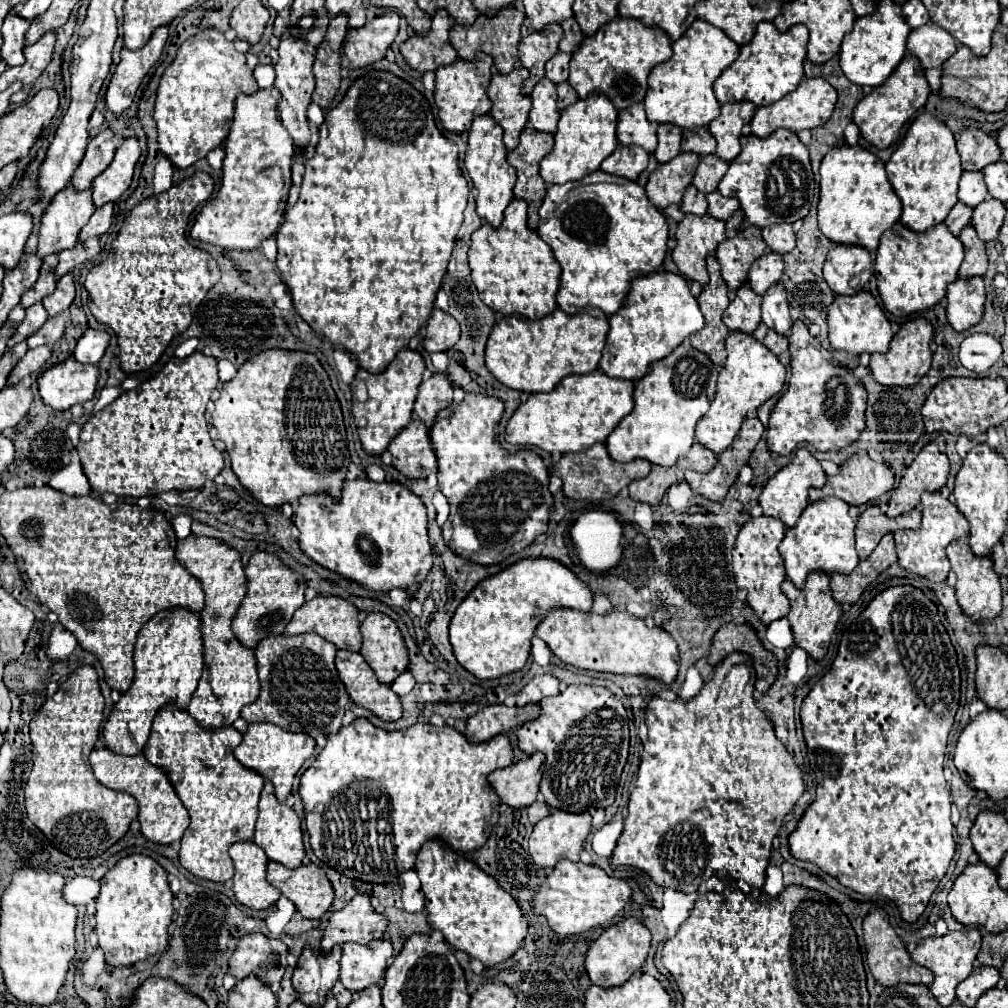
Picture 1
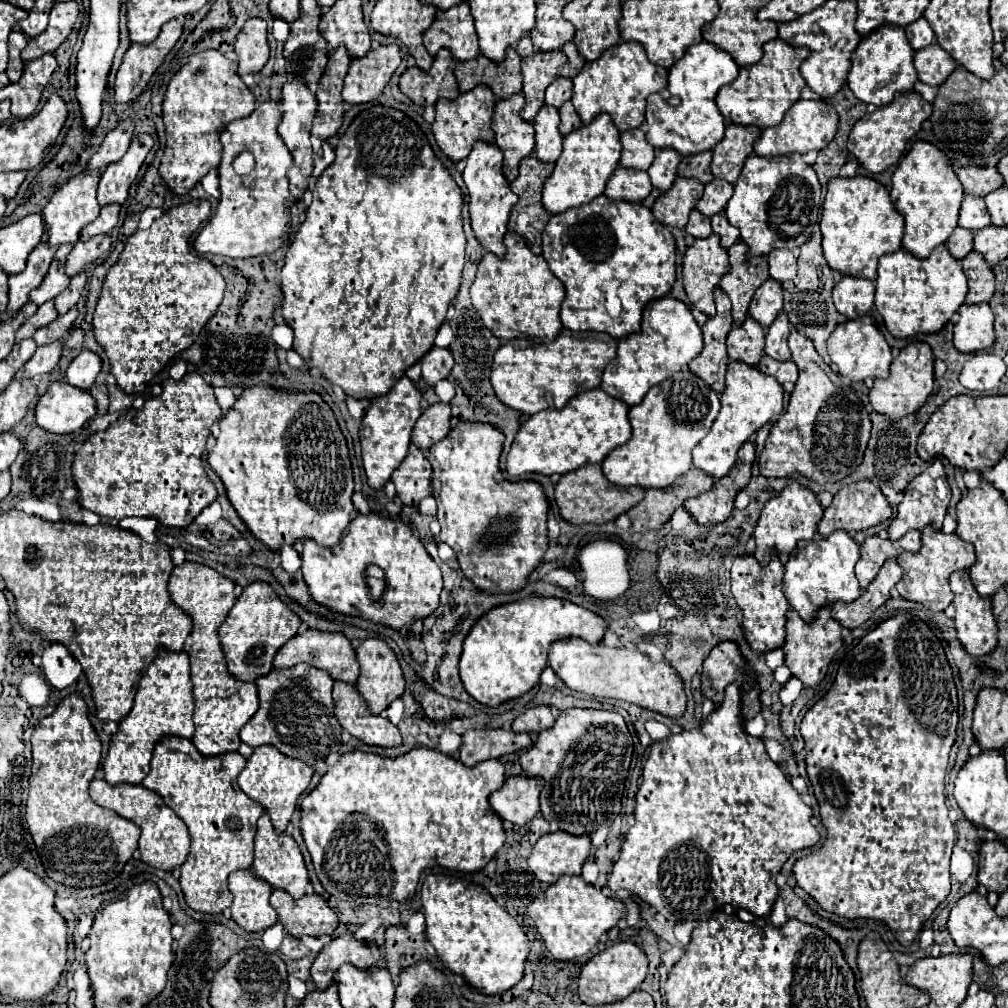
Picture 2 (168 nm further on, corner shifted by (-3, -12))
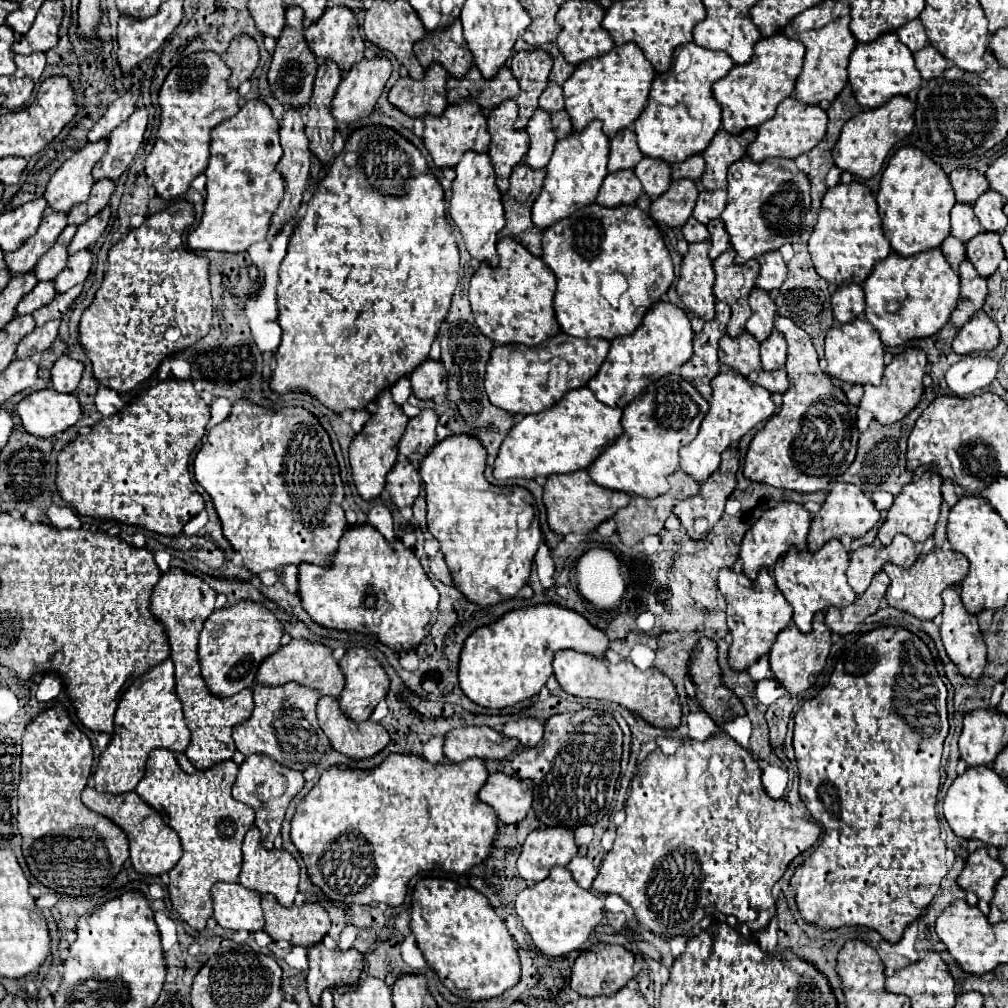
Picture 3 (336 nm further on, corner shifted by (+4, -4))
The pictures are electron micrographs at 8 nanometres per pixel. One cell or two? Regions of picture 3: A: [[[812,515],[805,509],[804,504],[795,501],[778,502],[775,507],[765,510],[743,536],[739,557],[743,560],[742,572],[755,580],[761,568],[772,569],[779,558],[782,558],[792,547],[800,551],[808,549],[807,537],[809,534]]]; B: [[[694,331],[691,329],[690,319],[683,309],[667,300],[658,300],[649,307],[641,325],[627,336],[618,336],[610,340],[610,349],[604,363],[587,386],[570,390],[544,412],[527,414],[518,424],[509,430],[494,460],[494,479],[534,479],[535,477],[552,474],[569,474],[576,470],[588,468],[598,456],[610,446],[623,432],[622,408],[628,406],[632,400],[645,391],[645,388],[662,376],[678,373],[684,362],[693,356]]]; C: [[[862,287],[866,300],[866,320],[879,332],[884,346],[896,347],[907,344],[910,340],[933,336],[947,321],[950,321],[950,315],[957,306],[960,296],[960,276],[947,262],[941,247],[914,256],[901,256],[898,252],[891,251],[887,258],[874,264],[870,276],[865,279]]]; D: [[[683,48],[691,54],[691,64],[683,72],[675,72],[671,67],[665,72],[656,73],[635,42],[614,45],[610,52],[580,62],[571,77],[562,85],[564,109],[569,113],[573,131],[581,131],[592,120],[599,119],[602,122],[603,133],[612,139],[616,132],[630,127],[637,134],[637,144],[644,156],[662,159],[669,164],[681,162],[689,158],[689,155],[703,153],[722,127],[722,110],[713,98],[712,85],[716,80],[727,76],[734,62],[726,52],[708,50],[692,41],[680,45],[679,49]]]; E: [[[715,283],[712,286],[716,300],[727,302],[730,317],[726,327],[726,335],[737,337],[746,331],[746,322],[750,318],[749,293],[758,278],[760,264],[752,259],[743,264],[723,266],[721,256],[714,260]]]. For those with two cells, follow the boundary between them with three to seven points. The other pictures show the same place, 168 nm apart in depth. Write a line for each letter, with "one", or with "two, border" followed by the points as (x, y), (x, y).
A: one
B: two, border (586, 386), (603, 403), (621, 408)
C: one
D: two, border (656, 73), (650, 85), (646, 103), (631, 127)
E: one

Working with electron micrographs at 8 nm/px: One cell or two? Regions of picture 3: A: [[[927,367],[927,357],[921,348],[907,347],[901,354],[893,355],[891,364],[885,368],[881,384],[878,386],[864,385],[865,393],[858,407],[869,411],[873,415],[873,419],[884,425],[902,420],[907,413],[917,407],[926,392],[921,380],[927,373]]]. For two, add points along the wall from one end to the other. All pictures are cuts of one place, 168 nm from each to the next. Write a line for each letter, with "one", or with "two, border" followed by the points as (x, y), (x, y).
A: one

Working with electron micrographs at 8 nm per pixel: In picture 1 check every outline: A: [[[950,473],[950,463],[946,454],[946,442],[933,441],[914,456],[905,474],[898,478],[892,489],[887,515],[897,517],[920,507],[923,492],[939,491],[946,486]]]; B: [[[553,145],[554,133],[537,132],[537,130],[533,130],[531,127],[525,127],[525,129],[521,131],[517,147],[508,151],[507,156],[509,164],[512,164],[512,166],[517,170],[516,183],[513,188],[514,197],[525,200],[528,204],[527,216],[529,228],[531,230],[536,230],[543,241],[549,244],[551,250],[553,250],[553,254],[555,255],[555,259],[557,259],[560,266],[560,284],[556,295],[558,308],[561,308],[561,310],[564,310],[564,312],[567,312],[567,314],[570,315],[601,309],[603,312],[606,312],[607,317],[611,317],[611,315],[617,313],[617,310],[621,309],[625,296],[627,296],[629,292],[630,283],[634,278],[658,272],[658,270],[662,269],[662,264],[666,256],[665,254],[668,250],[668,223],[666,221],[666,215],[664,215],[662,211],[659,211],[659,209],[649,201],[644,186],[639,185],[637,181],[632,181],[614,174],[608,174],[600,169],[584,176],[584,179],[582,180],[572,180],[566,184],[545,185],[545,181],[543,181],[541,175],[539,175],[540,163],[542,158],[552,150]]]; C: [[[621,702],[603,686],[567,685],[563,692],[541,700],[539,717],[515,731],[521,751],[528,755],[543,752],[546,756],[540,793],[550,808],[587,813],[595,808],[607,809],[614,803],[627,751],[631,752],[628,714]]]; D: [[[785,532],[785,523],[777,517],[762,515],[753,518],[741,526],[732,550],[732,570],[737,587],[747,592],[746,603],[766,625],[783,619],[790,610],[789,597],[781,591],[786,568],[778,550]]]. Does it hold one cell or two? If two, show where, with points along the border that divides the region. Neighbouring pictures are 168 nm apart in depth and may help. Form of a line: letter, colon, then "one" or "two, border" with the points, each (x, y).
A: one
B: two, border (548, 185), (538, 207), (539, 219), (536, 229)
C: one
D: one

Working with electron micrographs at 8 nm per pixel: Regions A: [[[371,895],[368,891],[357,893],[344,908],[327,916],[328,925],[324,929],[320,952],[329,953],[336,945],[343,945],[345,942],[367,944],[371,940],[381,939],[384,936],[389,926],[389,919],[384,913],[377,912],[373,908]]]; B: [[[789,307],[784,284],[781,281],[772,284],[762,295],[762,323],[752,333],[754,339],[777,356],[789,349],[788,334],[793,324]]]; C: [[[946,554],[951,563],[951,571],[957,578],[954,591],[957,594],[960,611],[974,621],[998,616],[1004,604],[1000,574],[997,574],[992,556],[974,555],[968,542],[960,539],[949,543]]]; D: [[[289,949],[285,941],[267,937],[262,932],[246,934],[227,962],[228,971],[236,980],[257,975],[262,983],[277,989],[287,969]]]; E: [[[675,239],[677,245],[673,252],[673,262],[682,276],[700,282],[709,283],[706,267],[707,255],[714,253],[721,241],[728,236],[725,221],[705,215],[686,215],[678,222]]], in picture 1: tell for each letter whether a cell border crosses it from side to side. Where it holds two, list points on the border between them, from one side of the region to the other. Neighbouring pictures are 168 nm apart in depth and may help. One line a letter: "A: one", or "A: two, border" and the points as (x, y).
A: one
B: two, border (762, 323), (771, 327), (779, 334), (787, 334)
C: one
D: one
E: one

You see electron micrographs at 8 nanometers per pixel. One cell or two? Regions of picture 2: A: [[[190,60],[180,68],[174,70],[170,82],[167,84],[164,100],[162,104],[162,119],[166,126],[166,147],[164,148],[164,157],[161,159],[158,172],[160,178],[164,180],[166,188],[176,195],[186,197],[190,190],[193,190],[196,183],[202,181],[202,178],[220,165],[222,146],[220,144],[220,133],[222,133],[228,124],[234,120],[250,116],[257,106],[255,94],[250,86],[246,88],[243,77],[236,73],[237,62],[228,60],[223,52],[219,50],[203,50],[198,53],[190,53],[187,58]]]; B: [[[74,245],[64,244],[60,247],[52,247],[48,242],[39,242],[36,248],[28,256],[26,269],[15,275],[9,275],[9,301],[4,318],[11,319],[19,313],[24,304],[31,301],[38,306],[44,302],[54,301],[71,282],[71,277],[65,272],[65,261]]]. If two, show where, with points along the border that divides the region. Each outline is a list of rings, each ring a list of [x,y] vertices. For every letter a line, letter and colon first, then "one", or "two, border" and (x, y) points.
A: one
B: two, border (57, 247), (45, 276), (28, 295), (29, 300)

